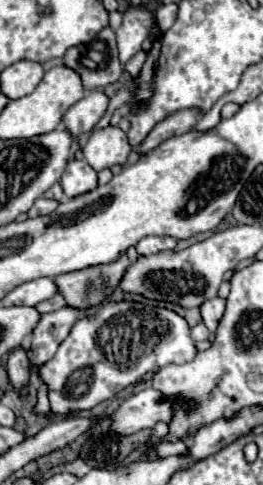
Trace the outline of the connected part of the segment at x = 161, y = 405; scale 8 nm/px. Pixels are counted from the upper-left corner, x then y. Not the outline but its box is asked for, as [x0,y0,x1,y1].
[109,388,173,436]

